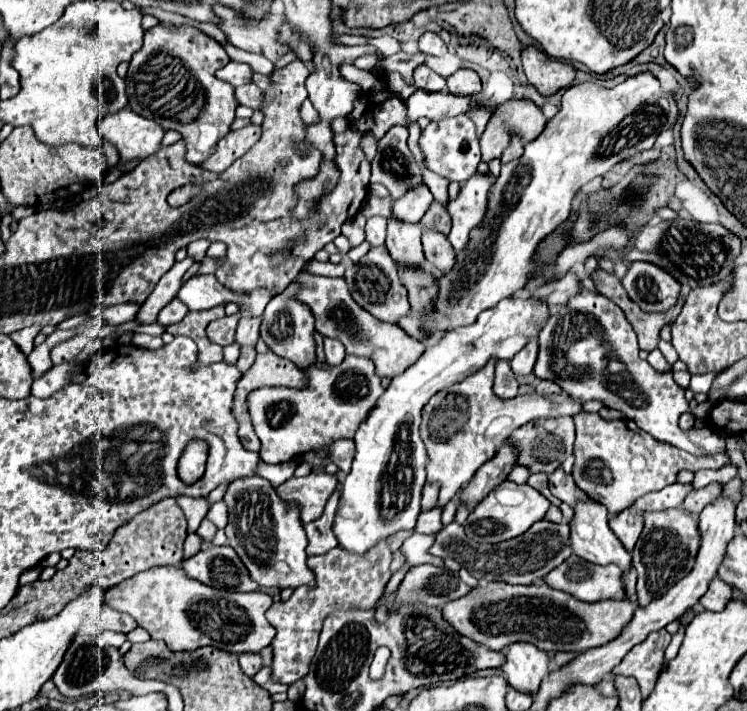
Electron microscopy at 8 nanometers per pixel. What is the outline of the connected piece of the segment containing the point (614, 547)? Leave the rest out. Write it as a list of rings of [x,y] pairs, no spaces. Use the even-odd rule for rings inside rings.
[[[579,501],[573,507],[575,515],[569,521],[571,527],[571,549],[577,557],[597,563],[597,565],[609,565],[615,563],[619,565],[623,571],[627,571],[631,567],[631,555],[625,551],[625,547],[621,545],[621,541],[611,533],[609,523],[607,523],[607,509],[601,507],[599,503],[593,501]]]

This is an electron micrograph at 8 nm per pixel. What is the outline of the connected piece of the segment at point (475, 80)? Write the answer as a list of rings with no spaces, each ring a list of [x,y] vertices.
[[[459,69],[447,79],[447,89],[453,95],[475,95],[481,91],[481,79],[473,69]]]

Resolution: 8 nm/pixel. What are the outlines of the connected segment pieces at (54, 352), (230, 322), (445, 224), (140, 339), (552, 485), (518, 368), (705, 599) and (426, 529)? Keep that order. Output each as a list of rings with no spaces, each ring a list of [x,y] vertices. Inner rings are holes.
[[[77,335],[77,337],[69,339],[69,341],[63,341],[63,343],[55,345],[55,347],[51,349],[51,361],[53,361],[55,365],[61,365],[61,363],[71,361],[73,357],[77,357],[77,353],[81,353],[81,349],[83,349],[89,341],[91,341],[91,339],[89,339],[87,335]]]
[[[239,313],[233,315],[233,317],[223,317],[223,319],[217,319],[217,321],[211,321],[207,325],[207,337],[225,347],[225,345],[231,345],[235,341],[235,332],[237,328],[237,321],[239,321]]]
[[[433,203],[429,209],[427,209],[427,213],[423,215],[423,219],[421,219],[421,225],[423,227],[427,227],[427,229],[435,229],[435,231],[441,231],[441,233],[449,233],[449,229],[451,229],[451,217],[447,215],[447,209],[445,209],[445,205],[441,205],[441,203]]]
[[[135,333],[131,344],[136,347],[155,350],[161,348],[164,342],[161,337],[155,337],[145,333]]]
[[[561,467],[553,475],[549,475],[549,489],[557,499],[561,499],[567,505],[577,503],[577,499],[587,499],[587,495],[575,485],[573,477],[563,473]]]
[[[529,339],[527,345],[511,359],[511,369],[515,375],[529,375],[537,361],[537,339]]]
[[[713,579],[709,583],[707,593],[701,597],[701,605],[707,611],[723,611],[725,603],[731,599],[731,587],[727,583],[723,583],[721,579]]]
[[[431,509],[431,511],[423,511],[417,519],[417,527],[415,531],[419,533],[439,533],[441,531],[441,509]]]

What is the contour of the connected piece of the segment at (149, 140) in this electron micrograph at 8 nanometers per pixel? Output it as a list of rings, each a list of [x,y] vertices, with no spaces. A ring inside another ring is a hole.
[[[129,107],[101,117],[99,133],[119,149],[121,161],[153,155],[161,149],[161,139],[165,135],[155,121],[133,113]]]

